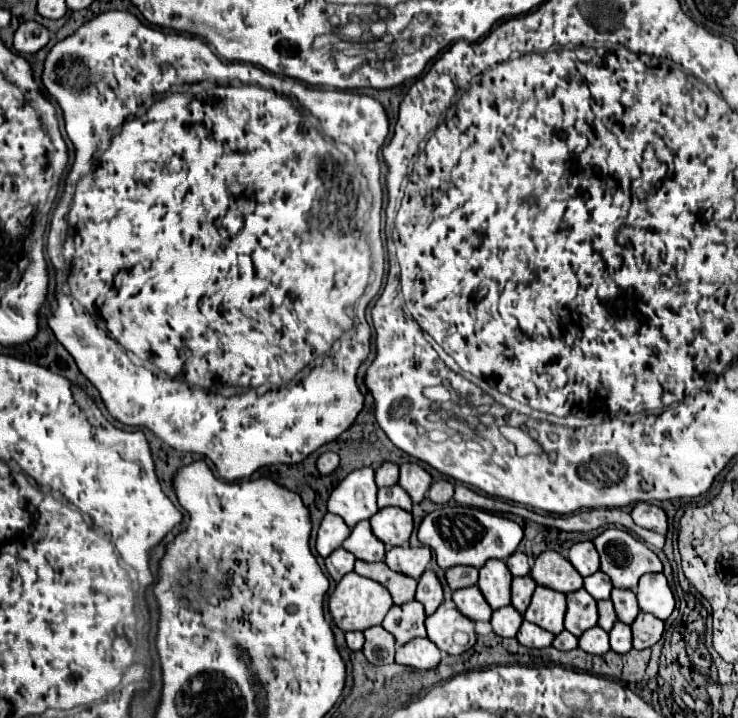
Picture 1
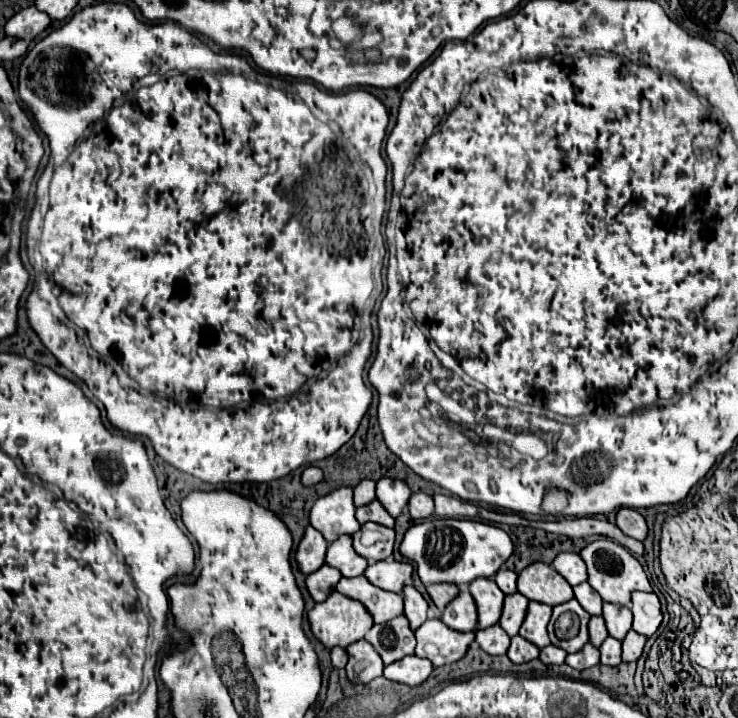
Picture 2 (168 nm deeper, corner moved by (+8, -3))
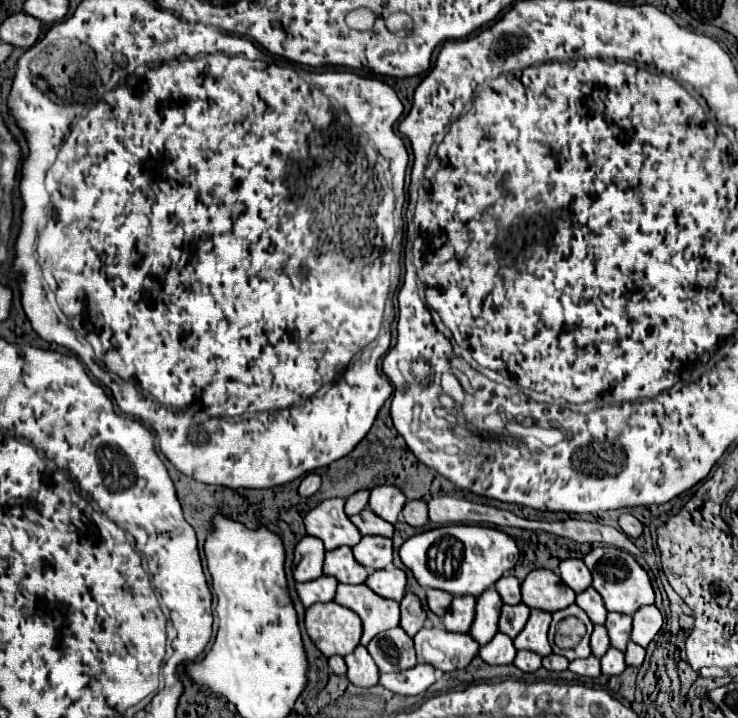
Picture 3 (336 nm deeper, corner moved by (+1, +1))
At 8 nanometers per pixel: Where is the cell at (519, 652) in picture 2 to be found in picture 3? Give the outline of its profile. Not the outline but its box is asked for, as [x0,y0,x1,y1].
[513,650,541,672]

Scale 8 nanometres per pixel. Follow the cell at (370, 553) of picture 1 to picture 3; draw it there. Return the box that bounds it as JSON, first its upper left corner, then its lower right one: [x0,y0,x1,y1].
[323,546,369,584]

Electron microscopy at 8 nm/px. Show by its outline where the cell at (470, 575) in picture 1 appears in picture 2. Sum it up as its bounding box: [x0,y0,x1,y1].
[426,584,458,610]

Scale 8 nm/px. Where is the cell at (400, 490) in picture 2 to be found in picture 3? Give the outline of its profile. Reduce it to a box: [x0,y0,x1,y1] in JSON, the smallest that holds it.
[369,486,407,524]

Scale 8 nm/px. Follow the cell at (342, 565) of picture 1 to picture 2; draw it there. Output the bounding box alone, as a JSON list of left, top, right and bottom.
[306,564,342,602]

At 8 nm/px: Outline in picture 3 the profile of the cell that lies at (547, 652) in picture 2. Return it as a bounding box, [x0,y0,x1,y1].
[543,654,569,672]

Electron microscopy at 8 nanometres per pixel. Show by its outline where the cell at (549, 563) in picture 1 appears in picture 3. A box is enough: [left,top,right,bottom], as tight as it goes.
[521,570,575,612]

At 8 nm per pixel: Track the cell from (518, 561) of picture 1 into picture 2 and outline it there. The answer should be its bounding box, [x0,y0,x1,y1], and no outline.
[494,568,518,594]

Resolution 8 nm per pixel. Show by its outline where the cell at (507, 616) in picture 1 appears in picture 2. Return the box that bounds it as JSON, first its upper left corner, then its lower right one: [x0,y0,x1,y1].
[476,624,510,656]

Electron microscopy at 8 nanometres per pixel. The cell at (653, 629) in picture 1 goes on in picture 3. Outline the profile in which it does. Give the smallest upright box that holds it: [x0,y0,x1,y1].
[625,640,645,666]

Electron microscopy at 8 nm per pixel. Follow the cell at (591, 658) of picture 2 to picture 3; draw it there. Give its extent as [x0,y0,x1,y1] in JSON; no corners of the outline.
[569,656,601,678]

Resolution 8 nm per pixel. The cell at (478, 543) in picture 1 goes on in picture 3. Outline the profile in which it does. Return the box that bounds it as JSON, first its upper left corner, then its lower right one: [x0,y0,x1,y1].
[399,524,519,596]

